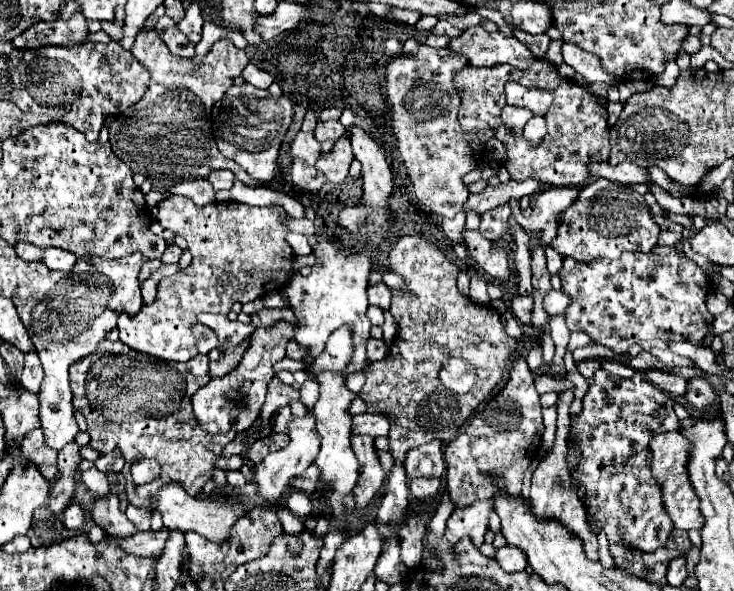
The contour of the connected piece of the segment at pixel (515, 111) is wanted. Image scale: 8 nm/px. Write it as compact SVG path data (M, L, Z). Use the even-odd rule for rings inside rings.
M505 106L501 112L501 122L505 124L505 128L509 132L513 132L513 136L521 136L525 124L533 118L533 114L529 112L529 108L515 108L515 106Z

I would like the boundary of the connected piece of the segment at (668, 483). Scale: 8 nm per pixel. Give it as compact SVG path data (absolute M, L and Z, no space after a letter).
M675 430L659 434L651 440L651 474L661 486L663 506L673 520L673 526L679 530L691 530L703 526L703 516L699 512L699 500L693 488L689 488L689 476L685 476L685 452L689 452L689 442Z

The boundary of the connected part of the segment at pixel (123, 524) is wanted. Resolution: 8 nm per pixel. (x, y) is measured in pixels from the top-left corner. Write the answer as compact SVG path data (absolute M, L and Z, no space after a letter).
M109 494L105 498L99 498L91 510L91 518L95 524L103 526L107 534L117 536L117 538L129 538L137 534L137 528L129 524L127 516L119 510L119 498L115 494Z

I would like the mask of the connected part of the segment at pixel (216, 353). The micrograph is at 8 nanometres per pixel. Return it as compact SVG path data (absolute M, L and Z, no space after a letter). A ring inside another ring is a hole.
M251 338L245 340L245 342L239 342L237 346L229 348L227 352L221 352L221 350L213 350L209 352L209 374L213 378L221 378L225 374L229 374L231 370L235 370L235 366L241 362L241 358L245 356L247 348L251 344Z

